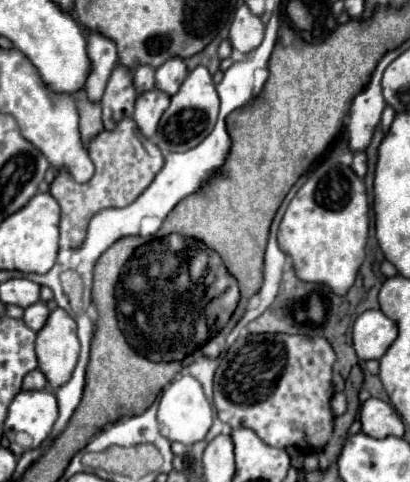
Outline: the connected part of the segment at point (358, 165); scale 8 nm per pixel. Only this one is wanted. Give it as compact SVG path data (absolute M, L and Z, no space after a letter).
M359 151L359 153L353 155L351 169L357 173L357 177L365 177L365 171L367 171L367 157L365 157L363 151Z

